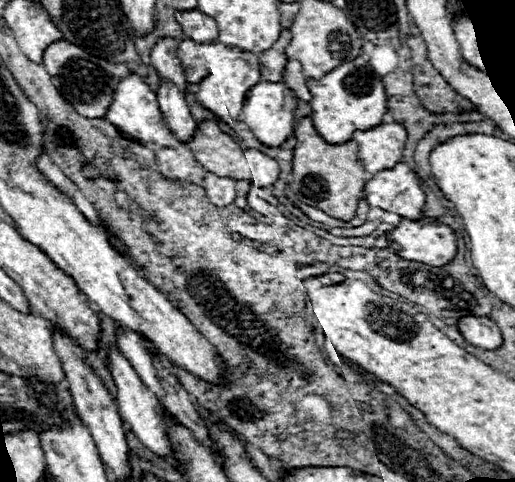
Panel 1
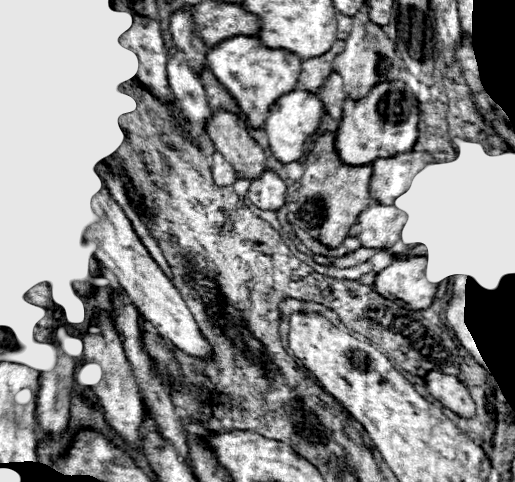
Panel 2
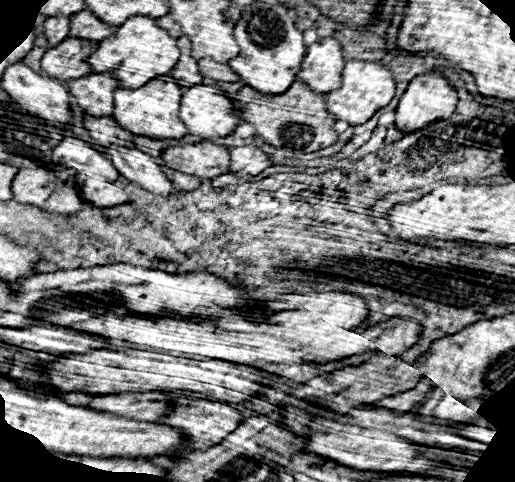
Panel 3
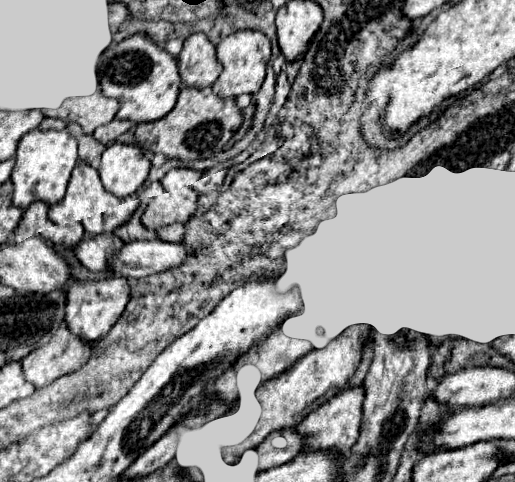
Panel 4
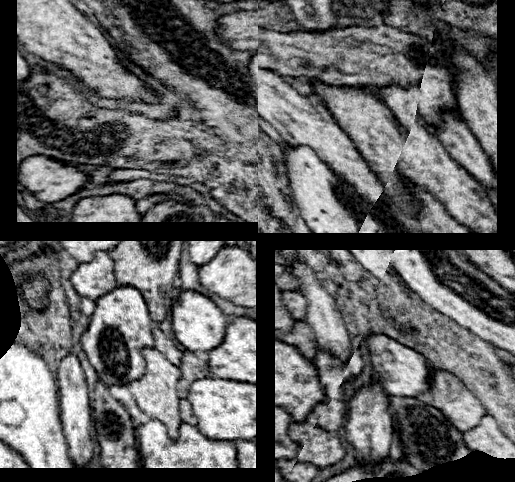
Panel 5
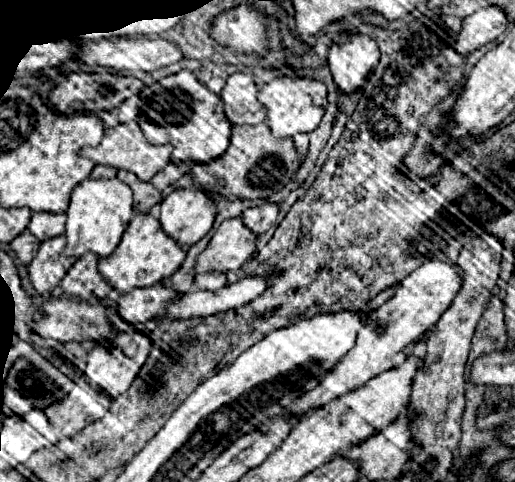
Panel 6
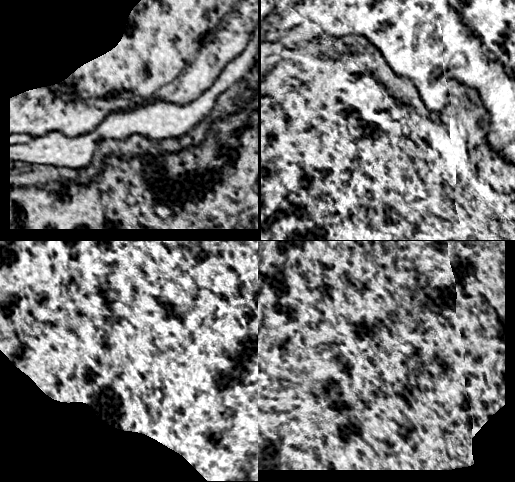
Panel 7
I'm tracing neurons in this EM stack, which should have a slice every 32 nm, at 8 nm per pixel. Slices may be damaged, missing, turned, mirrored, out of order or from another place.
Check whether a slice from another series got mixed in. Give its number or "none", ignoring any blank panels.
7

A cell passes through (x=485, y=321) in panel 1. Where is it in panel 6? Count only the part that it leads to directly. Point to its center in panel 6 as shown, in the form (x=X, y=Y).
(x=483, y=27)

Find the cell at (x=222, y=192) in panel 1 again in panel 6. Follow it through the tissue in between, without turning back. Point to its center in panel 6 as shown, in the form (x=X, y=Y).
(x=203, y=281)

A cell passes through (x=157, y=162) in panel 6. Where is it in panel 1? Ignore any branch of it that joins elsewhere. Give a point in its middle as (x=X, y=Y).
(x=322, y=38)

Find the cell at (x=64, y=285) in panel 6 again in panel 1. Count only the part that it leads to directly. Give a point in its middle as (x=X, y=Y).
(x=197, y=58)

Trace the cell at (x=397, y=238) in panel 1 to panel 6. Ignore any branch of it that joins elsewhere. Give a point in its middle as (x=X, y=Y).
(x=350, y=60)

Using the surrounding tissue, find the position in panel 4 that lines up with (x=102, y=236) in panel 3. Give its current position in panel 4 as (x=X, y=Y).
(x=133, y=347)

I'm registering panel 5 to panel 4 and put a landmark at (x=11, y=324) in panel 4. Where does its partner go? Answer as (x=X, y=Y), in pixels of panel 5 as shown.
(x=426, y=446)

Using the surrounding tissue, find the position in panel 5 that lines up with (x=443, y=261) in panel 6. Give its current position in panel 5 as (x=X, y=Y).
(x=245, y=64)

